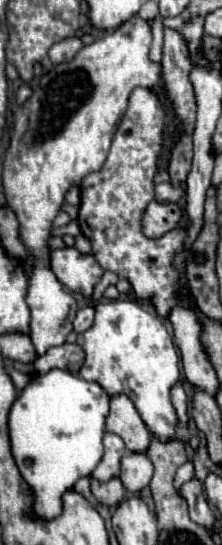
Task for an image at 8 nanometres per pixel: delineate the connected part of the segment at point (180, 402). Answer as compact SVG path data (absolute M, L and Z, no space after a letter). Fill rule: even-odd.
M174 384L174 388L170 390L170 398L172 398L172 406L178 414L178 420L180 424L186 424L188 422L188 412L186 412L186 392L180 384Z

